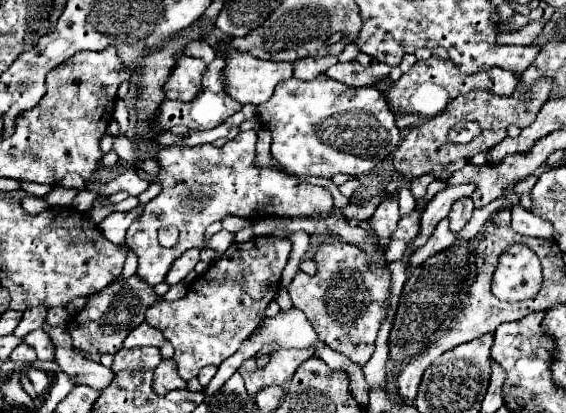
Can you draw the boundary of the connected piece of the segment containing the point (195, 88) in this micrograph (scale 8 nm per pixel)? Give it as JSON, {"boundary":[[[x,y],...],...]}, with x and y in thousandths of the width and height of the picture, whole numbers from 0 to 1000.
{"boundary":[[[314,136],[311,160],[304,165],[293,203],[290,203],[290,228],[300,242],[318,242],[318,247],[339,247],[346,228],[357,218],[357,184],[360,184],[364,155],[353,140],[339,136]]]}

